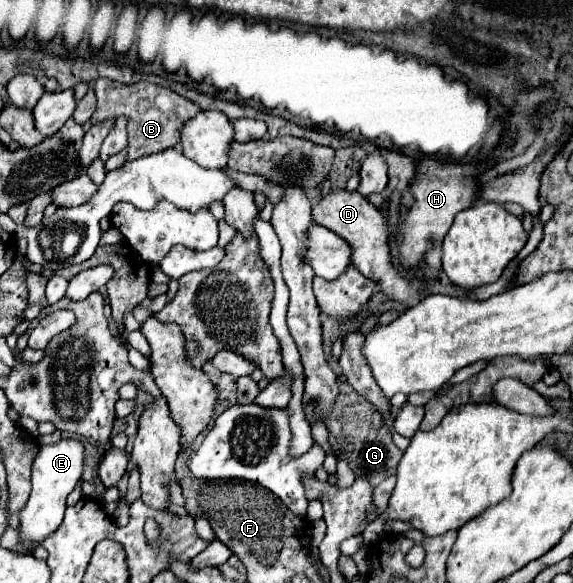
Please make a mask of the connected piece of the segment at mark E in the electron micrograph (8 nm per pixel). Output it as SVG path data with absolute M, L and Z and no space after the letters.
M60 439L56 443L42 443L32 465L32 493L26 507L20 513L20 535L26 545L20 545L16 553L24 553L28 543L40 545L44 537L54 533L64 517L66 497L72 493L84 471L84 443L80 439Z

